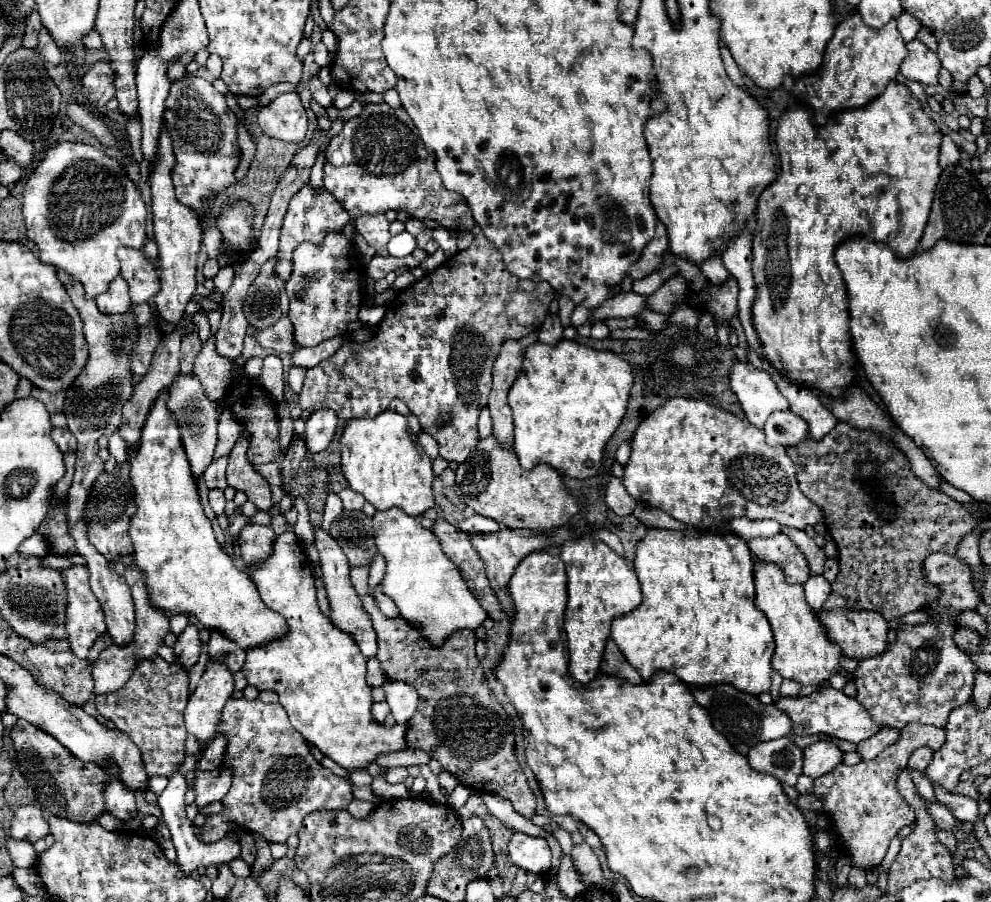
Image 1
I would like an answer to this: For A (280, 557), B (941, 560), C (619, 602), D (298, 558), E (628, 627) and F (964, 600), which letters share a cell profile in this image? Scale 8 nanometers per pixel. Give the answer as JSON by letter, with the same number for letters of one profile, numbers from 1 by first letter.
{"A":1,"B":2,"C":3,"D":1,"E":4,"F":2}

